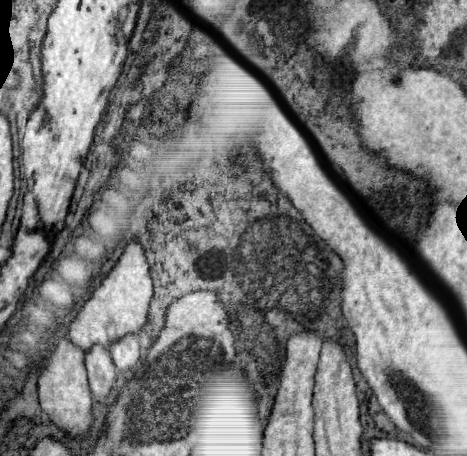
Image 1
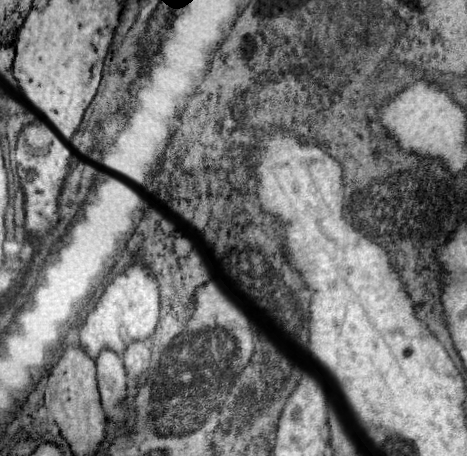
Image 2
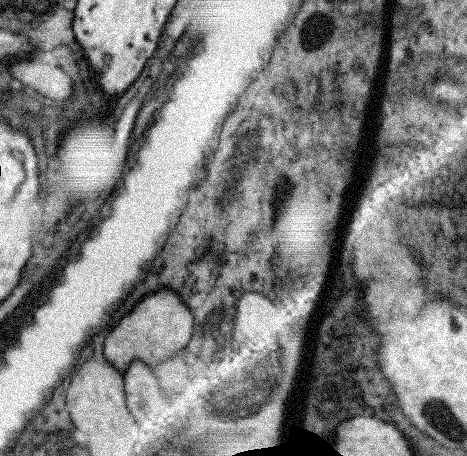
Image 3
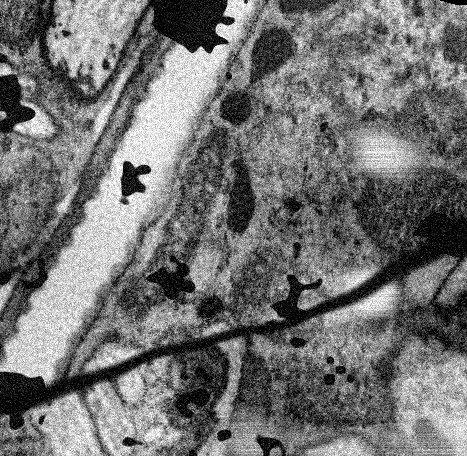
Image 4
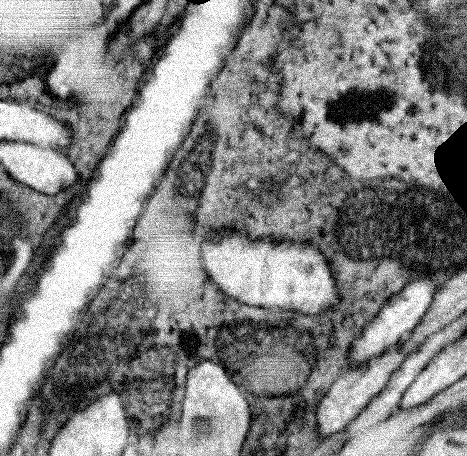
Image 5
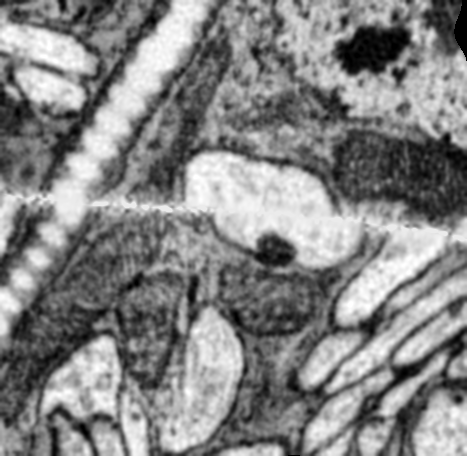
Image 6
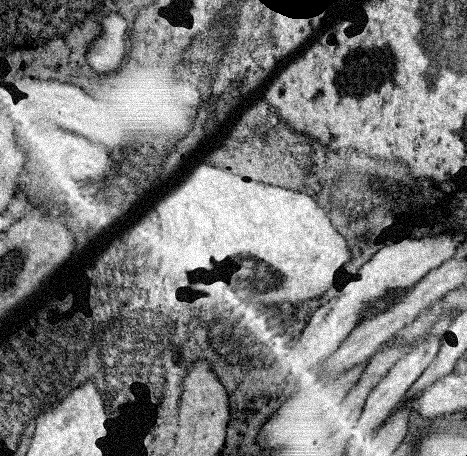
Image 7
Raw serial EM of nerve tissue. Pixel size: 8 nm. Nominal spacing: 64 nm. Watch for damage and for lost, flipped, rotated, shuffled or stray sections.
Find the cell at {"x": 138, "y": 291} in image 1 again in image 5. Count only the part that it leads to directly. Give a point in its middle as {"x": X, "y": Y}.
{"x": 90, "y": 445}

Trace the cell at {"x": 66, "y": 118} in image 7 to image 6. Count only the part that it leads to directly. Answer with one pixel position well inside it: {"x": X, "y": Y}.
{"x": 26, "y": 43}

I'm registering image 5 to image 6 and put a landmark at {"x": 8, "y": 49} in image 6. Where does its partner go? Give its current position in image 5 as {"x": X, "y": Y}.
{"x": 3, "y": 134}

